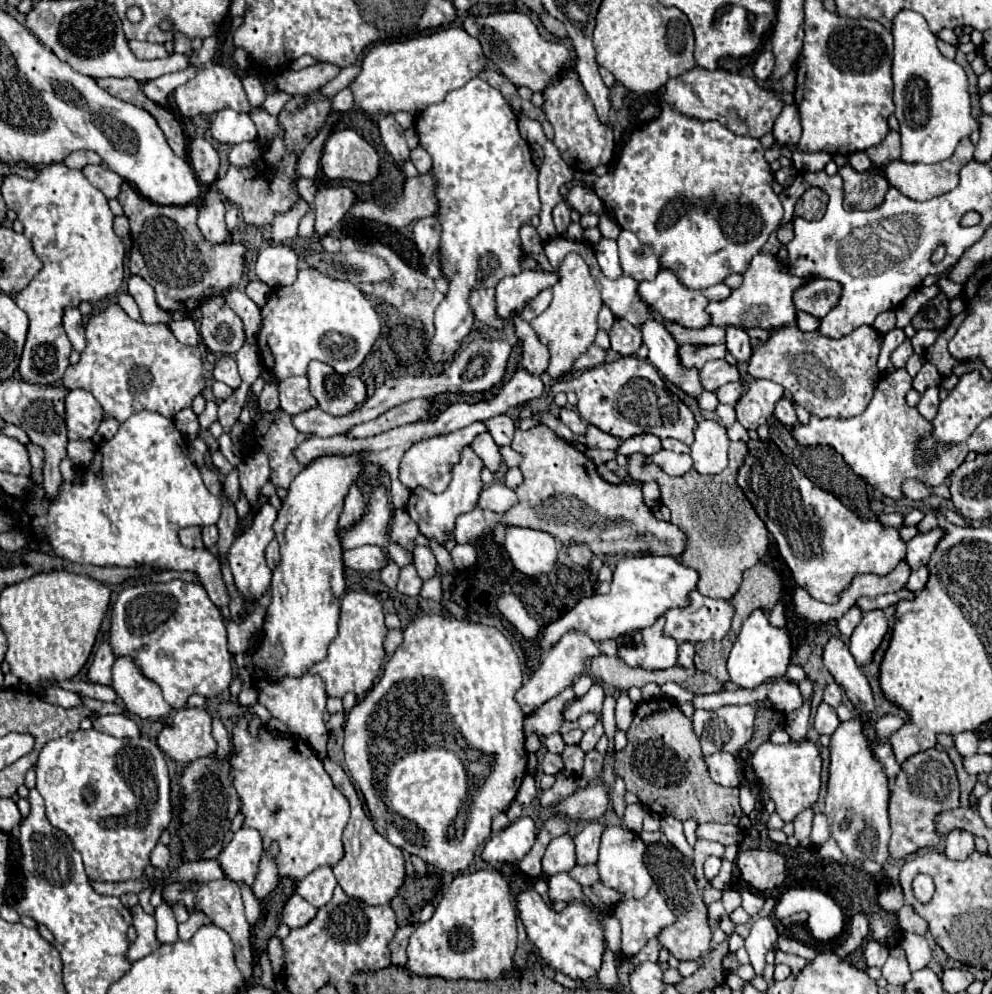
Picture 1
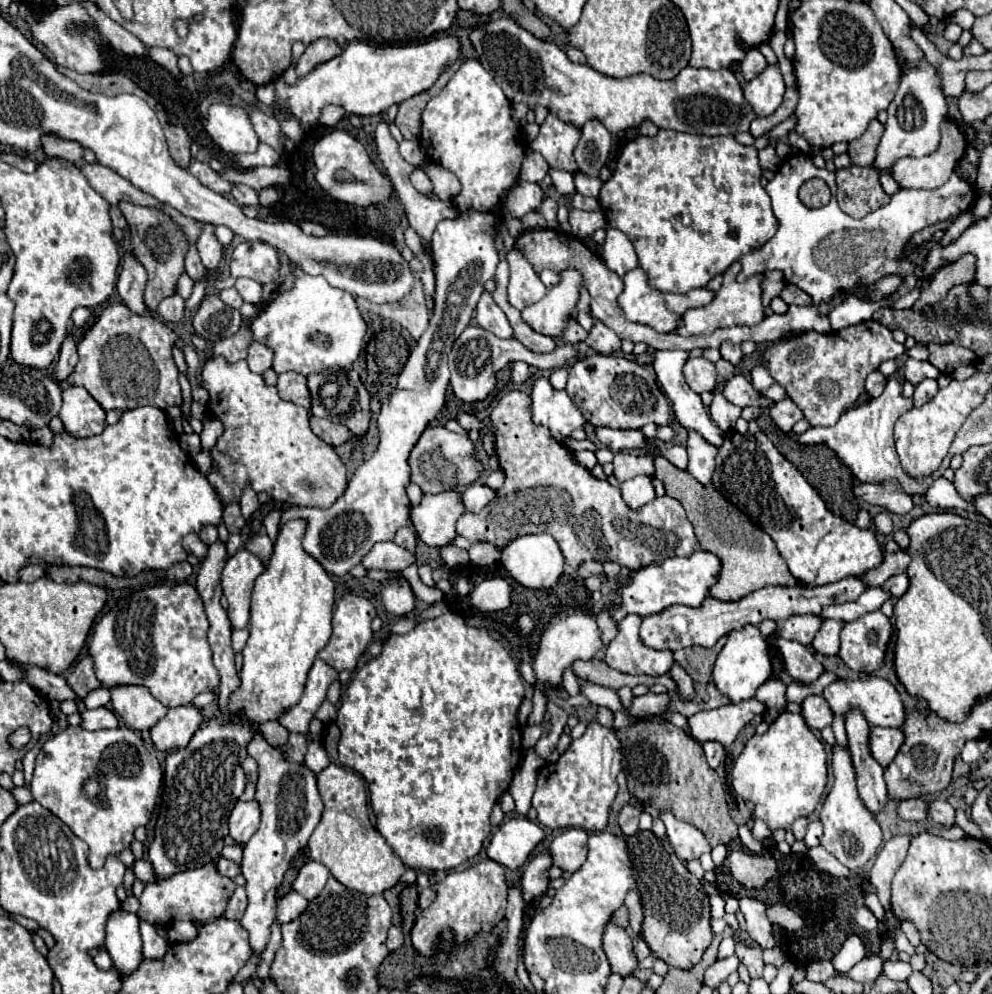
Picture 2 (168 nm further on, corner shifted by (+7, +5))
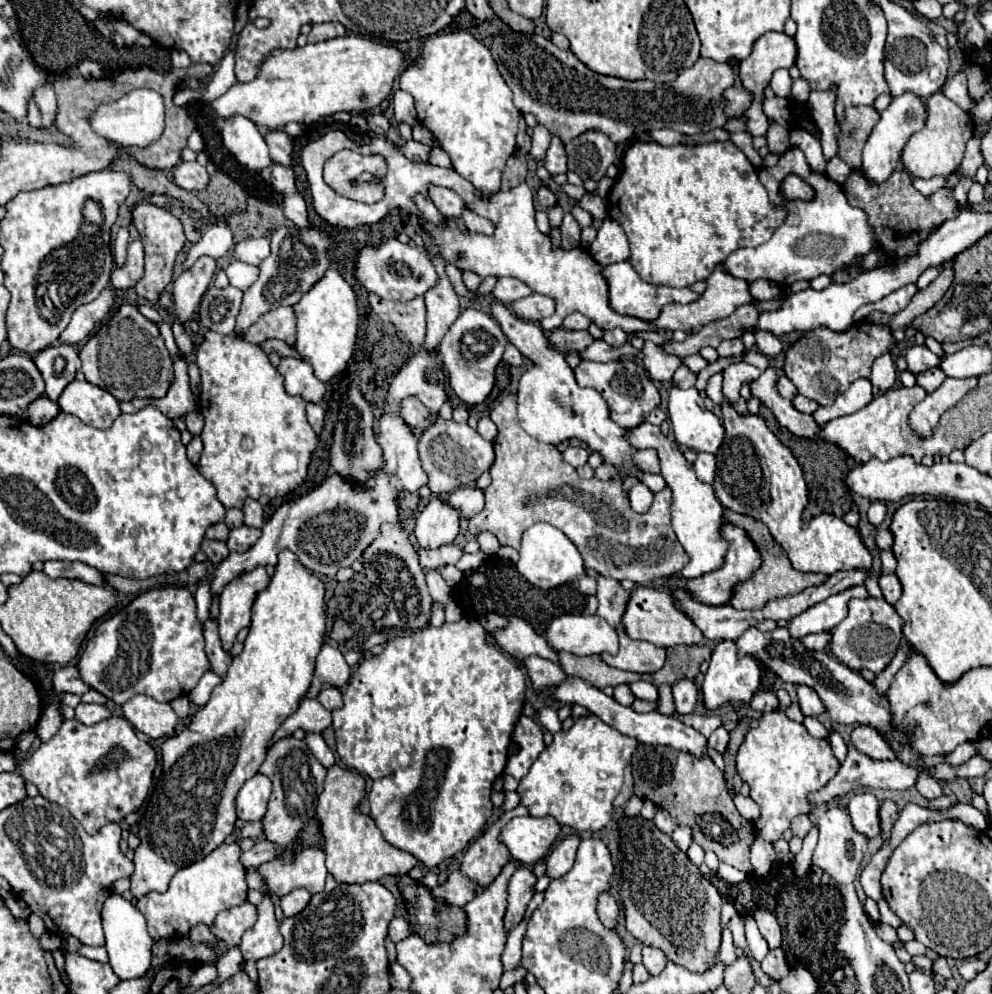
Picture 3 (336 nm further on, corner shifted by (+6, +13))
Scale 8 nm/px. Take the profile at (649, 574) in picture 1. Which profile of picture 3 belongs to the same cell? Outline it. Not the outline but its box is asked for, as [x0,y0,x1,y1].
[667,523,761,605]

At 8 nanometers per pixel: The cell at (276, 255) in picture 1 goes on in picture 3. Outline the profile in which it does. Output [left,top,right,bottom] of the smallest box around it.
[233,237,271,265]

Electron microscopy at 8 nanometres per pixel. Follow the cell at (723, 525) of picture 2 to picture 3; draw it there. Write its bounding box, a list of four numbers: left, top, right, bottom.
[725,509,827,609]

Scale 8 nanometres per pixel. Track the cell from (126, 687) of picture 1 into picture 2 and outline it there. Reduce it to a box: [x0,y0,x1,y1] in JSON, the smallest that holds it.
[110,687,168,729]

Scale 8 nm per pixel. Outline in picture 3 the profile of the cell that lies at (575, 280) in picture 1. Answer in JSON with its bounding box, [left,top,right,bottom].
[509,293,555,321]

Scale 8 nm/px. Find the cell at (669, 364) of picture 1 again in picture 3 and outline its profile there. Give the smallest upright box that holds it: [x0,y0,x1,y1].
[669,387,725,453]

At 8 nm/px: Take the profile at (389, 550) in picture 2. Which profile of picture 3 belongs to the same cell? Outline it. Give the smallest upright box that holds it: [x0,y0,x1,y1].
[417,545,463,569]

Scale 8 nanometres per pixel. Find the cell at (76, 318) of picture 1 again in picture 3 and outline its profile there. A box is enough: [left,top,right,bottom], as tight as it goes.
[35,343,81,401]

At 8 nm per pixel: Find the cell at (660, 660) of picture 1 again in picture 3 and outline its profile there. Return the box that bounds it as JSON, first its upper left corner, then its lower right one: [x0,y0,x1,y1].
[601,627,665,673]

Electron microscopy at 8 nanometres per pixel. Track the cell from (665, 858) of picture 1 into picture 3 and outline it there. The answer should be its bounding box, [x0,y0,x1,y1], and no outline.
[617,815,723,973]

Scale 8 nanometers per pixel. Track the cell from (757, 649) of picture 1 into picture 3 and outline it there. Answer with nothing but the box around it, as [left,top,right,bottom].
[701,641,761,711]

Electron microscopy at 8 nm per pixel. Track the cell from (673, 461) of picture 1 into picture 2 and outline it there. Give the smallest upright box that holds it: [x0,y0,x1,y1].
[662,445,688,469]

